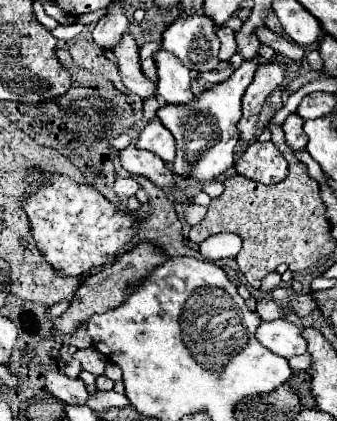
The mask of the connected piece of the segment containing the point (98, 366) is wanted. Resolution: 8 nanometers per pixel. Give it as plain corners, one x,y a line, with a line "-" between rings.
86,348
86,350
76,350
74,358
82,364
82,370
92,372
94,376
104,374
106,368
106,356
102,352
98,352
96,348

